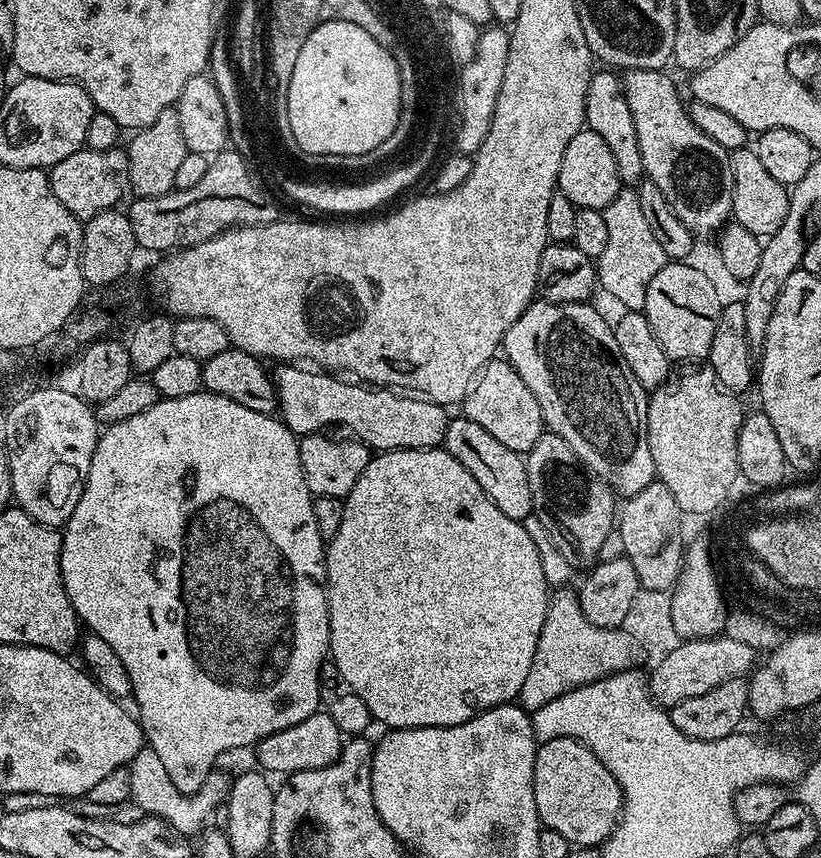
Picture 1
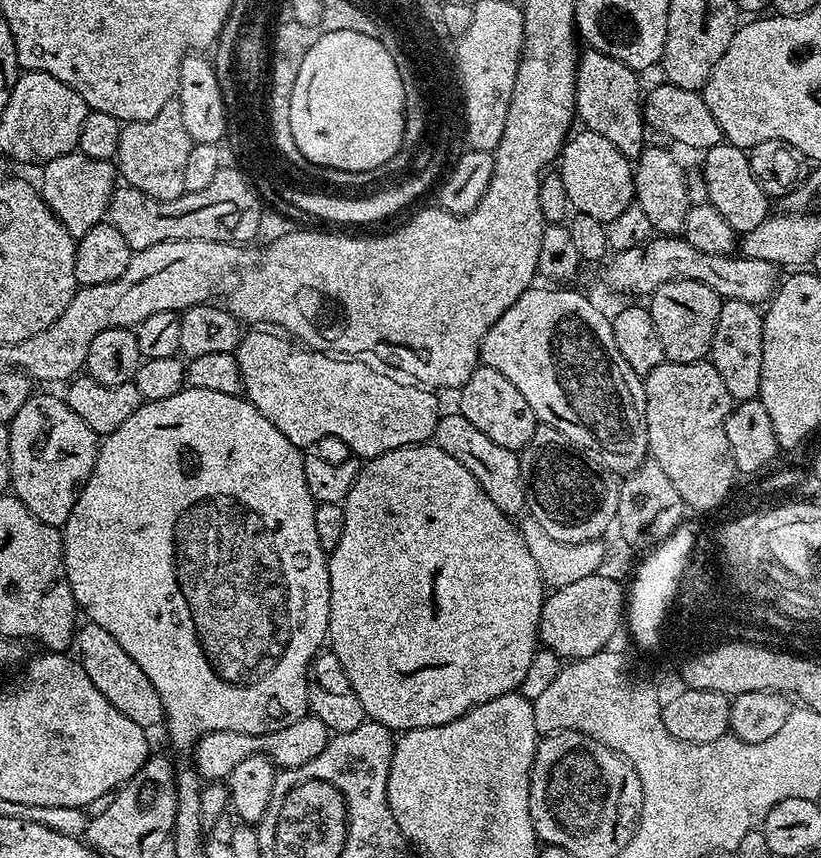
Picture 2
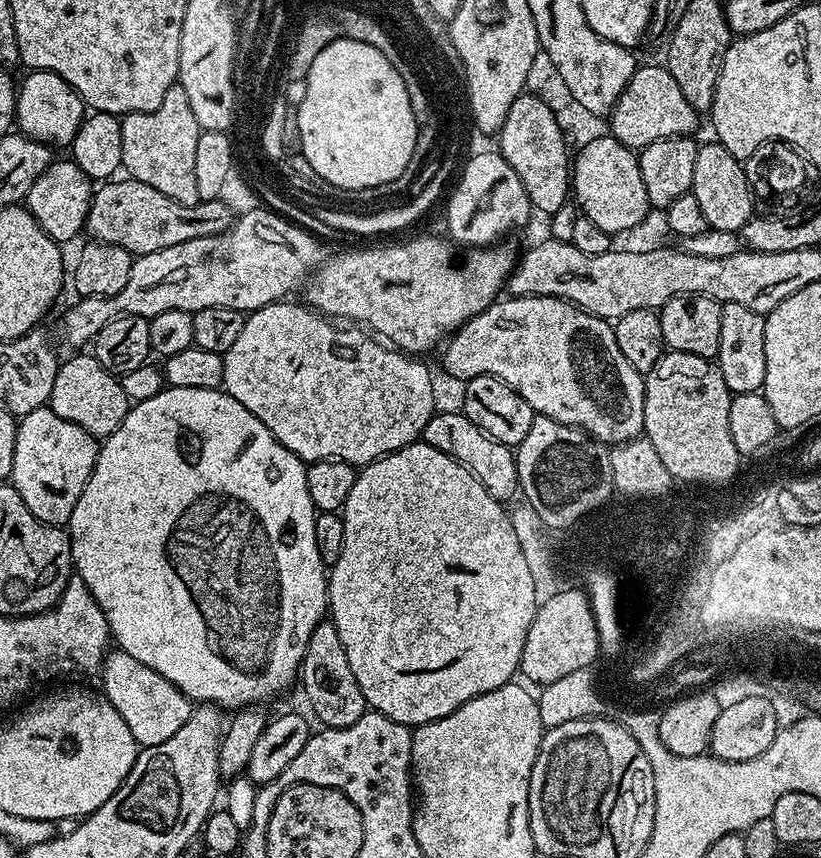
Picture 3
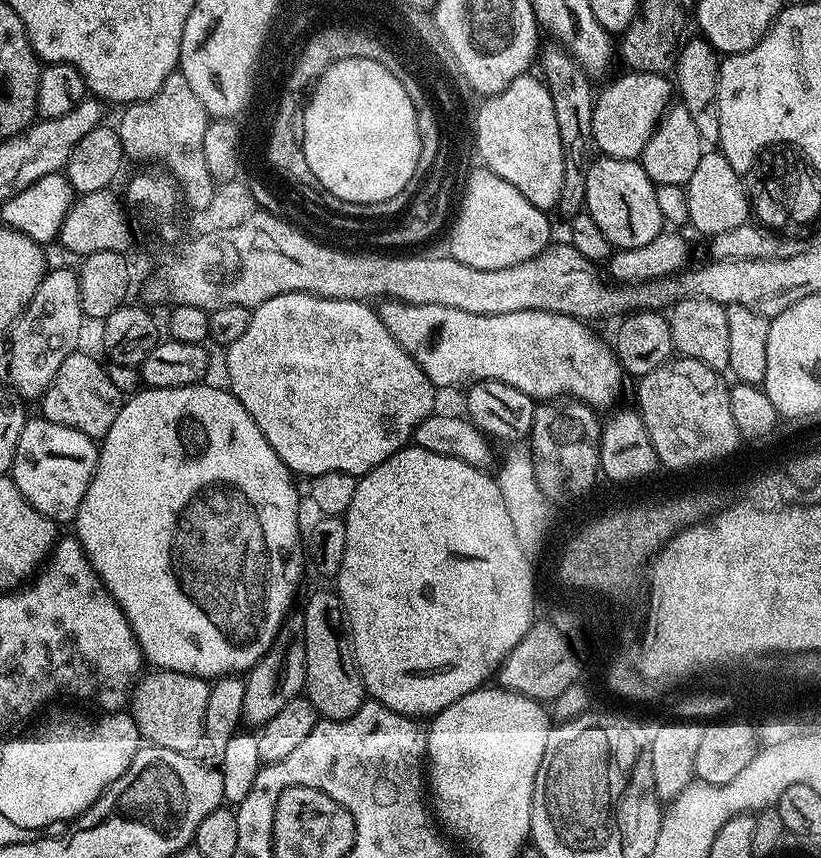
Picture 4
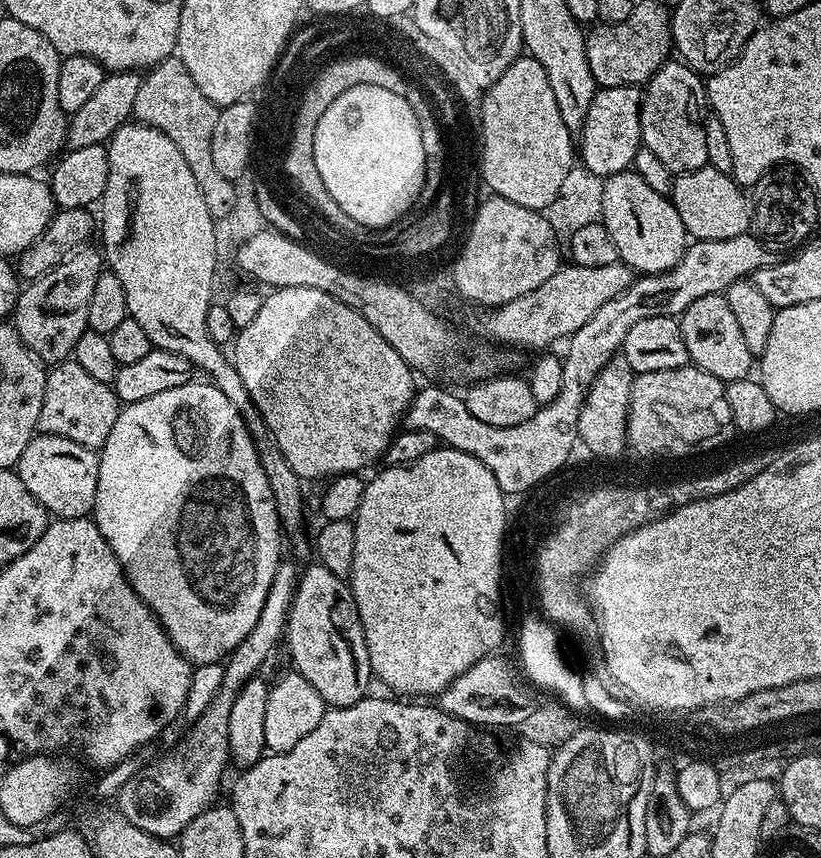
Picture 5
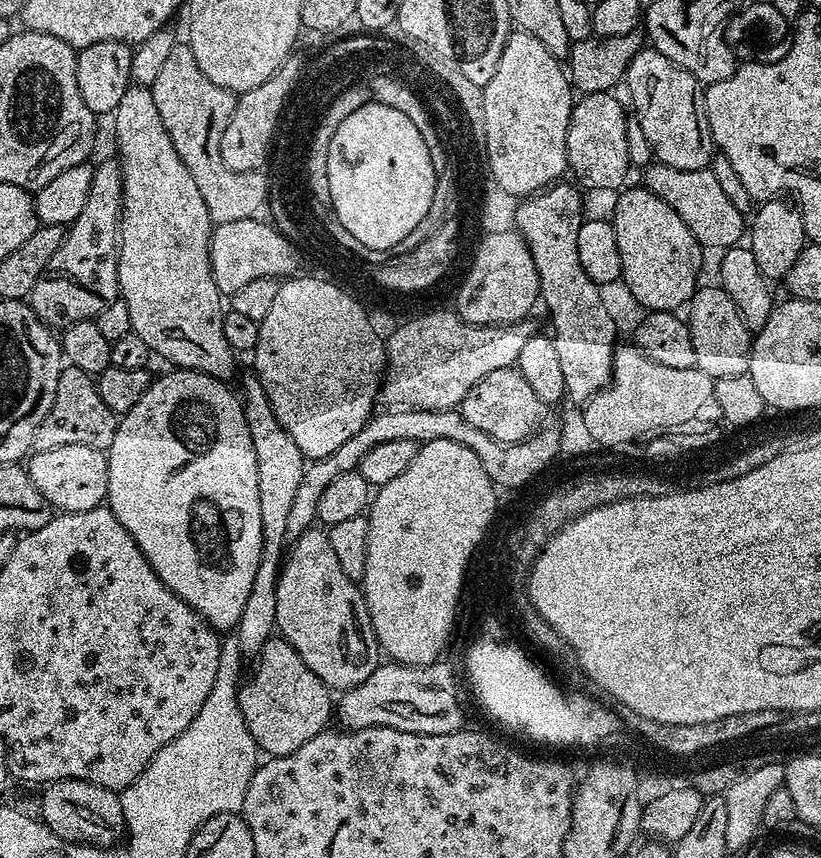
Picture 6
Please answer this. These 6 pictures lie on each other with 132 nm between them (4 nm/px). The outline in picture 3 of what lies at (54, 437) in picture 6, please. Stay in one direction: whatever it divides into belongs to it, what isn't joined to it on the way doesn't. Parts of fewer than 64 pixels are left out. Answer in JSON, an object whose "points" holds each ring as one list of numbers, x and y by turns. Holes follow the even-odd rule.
{"points":[[95,355,72,356,61,363,56,369,54,390,50,390,47,407,58,414,58,418,66,418,66,422,74,422,86,434,103,438,114,434,118,426,126,418,130,401,126,390,122,390,119,379,113,373,107,372,95,358]]}

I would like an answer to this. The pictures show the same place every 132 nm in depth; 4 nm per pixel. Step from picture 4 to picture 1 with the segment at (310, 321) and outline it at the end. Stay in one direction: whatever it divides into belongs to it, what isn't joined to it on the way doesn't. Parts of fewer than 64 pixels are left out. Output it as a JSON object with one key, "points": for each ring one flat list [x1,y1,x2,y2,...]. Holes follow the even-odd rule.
{"points":[[284,362,274,372,276,385,276,403,278,405,279,419,297,437,319,433,328,430,331,424,341,424,349,428,351,435,362,444,367,444,369,449,377,453,393,452,403,448,438,448,444,443,444,435,448,429,450,419,449,409,443,404,435,404,433,400,417,398,412,394,397,394,392,390,385,390,380,386,365,386,360,382,347,384,347,379,336,374,329,374,324,370,309,370,304,366,297,366,292,362]]}

